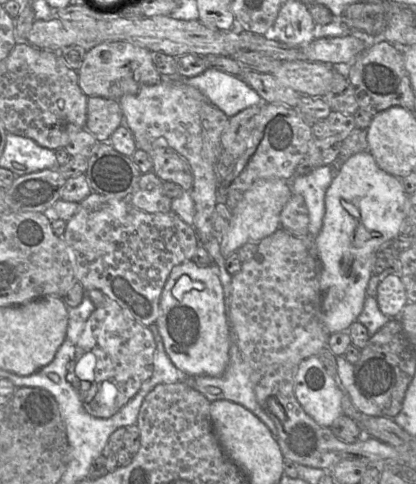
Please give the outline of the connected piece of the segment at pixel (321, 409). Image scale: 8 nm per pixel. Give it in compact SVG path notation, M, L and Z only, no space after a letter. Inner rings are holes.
M310 356L296 366L294 392L304 411L320 426L330 428L343 415L341 401L344 391L330 376L318 356Z

